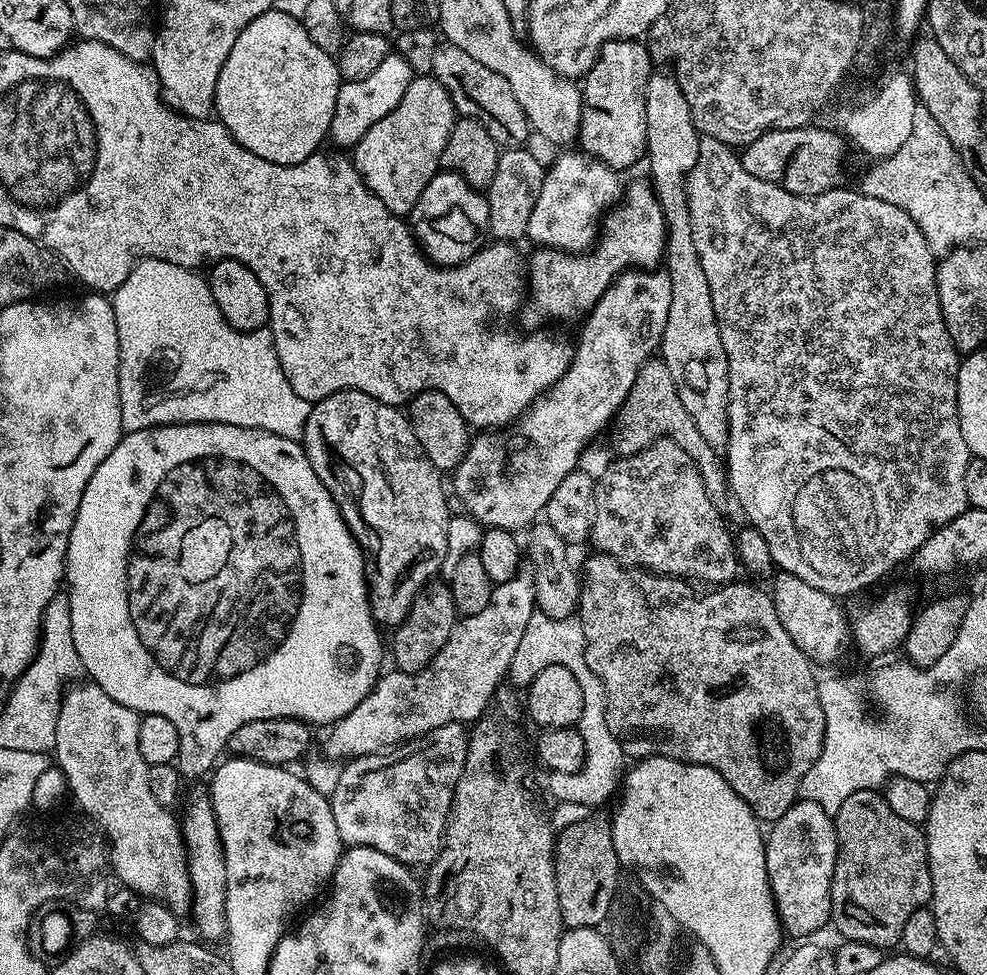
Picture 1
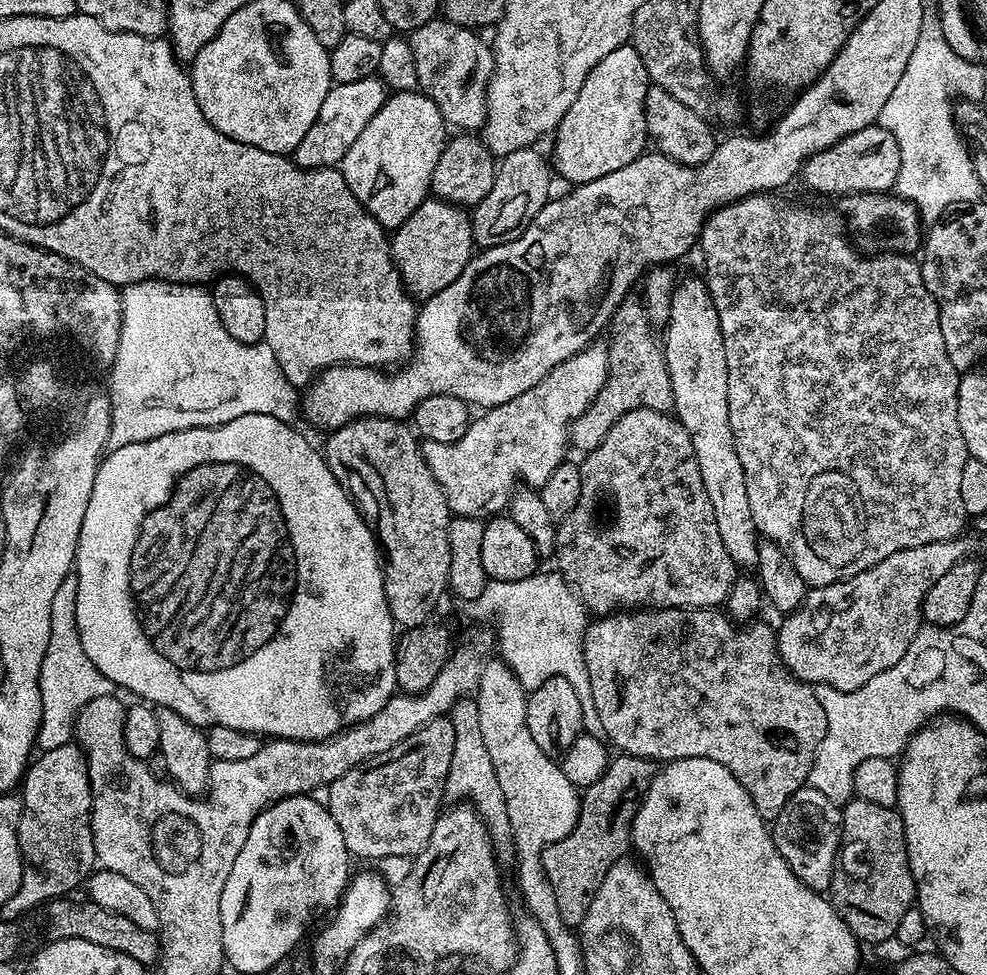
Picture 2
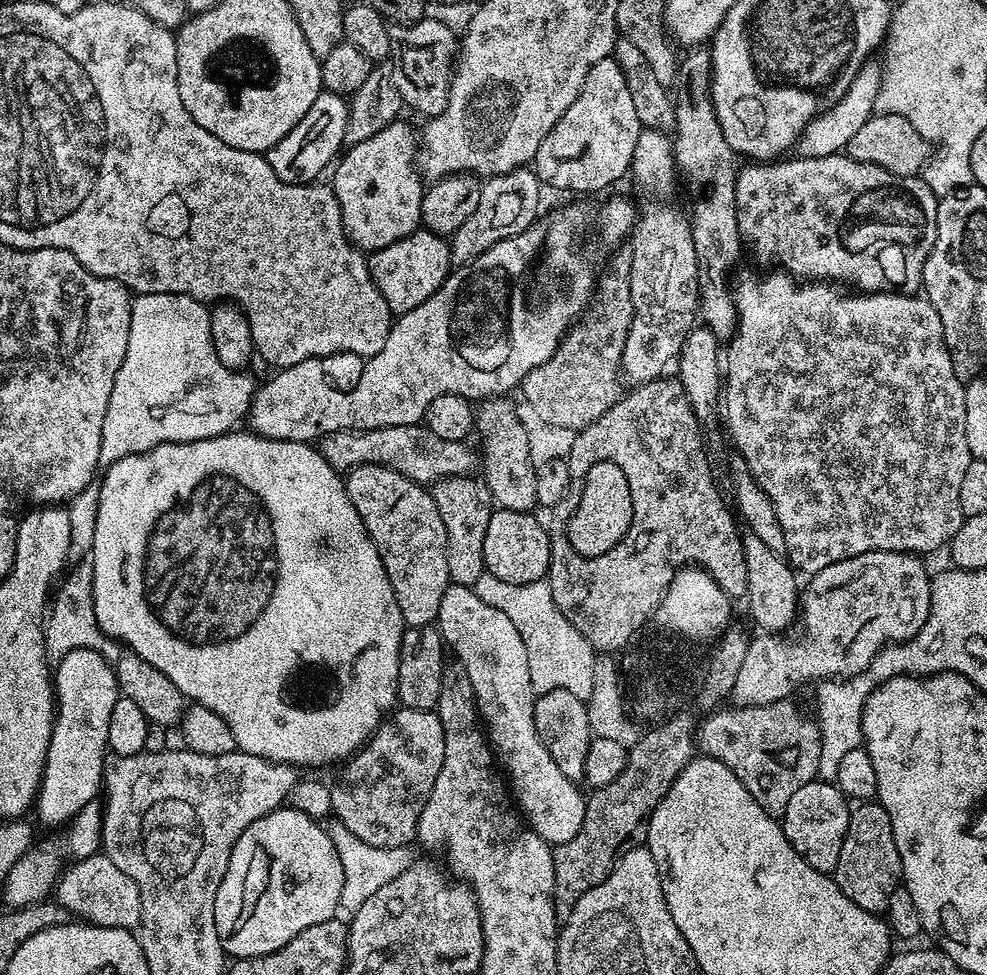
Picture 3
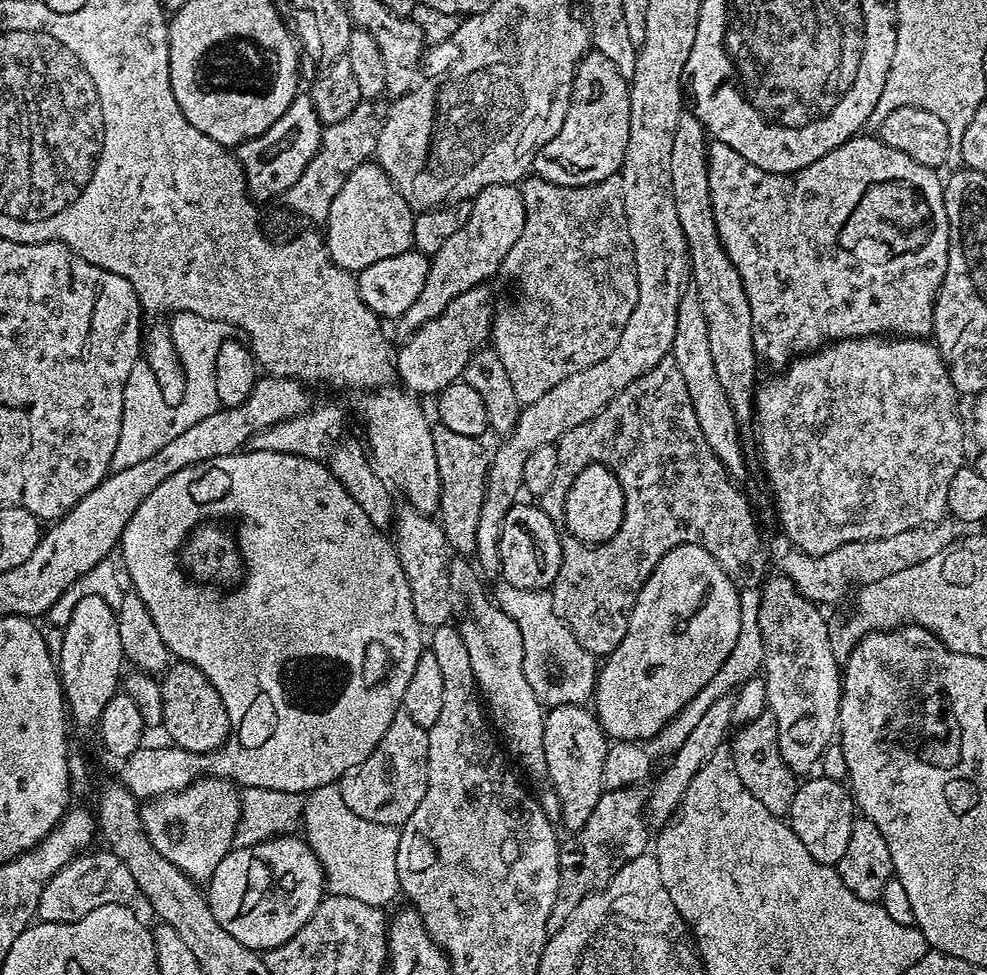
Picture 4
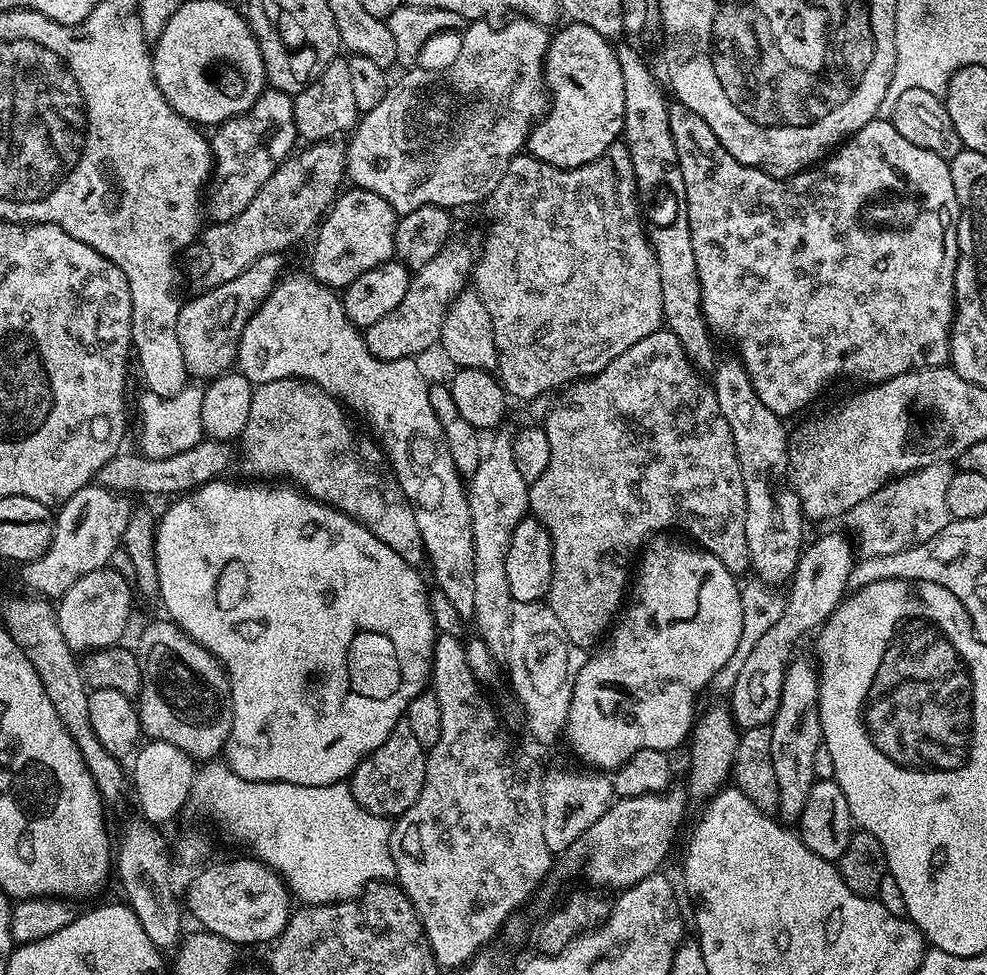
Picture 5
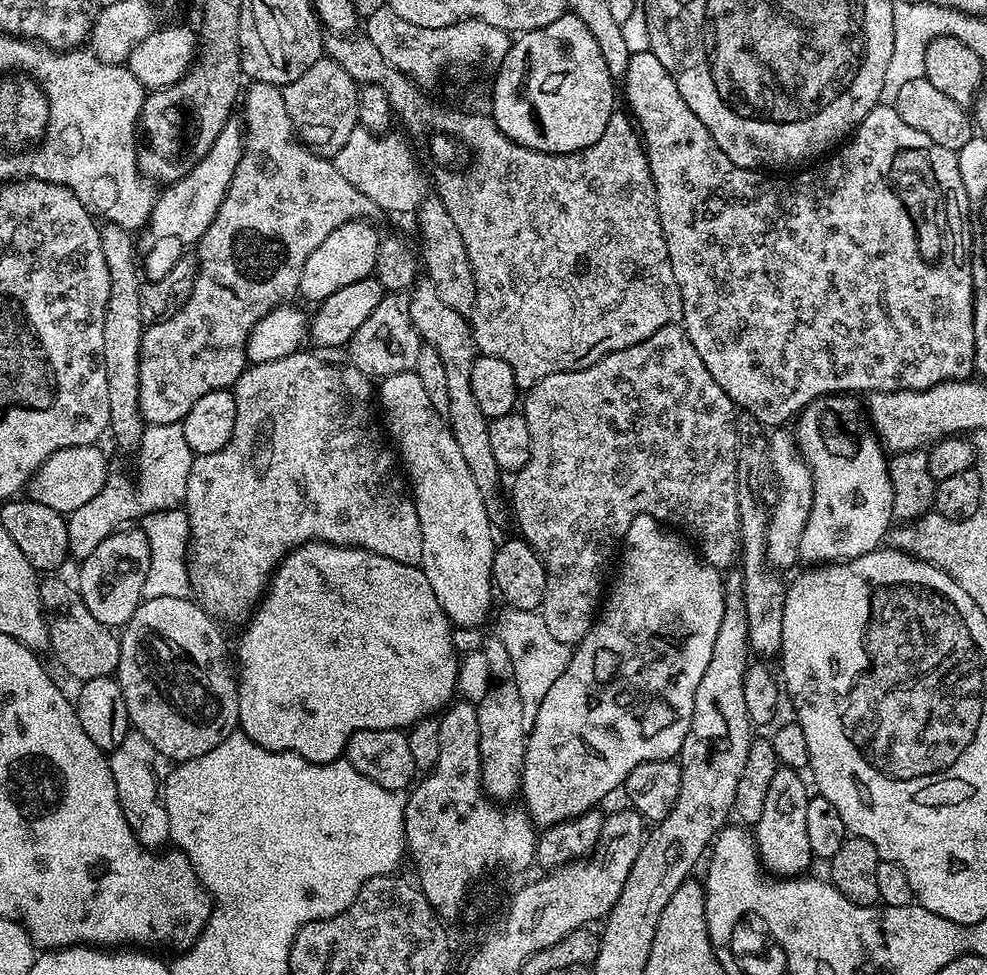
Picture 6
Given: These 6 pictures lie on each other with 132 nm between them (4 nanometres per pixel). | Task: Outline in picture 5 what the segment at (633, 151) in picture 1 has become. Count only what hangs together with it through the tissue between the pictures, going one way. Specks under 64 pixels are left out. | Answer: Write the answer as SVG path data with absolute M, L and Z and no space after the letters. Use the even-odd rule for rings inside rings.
M571 22L565 23L560 33L553 35L548 42L548 53L544 59L544 79L550 84L550 107L543 113L539 122L533 123L528 133L527 151L534 158L546 162L552 168L577 168L594 162L611 144L621 139L624 130L626 110L626 90L622 82L622 66L618 66L616 48L609 37Z

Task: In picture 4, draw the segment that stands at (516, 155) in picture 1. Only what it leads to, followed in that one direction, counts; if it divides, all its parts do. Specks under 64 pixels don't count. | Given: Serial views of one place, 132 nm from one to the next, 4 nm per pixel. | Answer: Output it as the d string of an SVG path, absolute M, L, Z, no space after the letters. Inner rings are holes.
M516 184L486 186L486 190L473 196L471 202L472 209L470 210L470 218L466 218L466 226L462 226L462 230L456 231L442 245L442 250L438 250L438 254L430 257L426 283L422 285L418 299L412 303L410 310L406 310L406 314L402 314L399 320L395 321L394 328L401 332L401 337L411 336L419 328L426 326L426 322L438 318L438 314L442 314L446 310L446 306L450 306L450 302L454 302L454 298L458 298L458 294L466 294L466 290L479 288L488 282L492 275L497 275L506 254L510 254L510 246L514 246L514 242L518 242L518 234L522 234L526 210L522 206L522 194Z

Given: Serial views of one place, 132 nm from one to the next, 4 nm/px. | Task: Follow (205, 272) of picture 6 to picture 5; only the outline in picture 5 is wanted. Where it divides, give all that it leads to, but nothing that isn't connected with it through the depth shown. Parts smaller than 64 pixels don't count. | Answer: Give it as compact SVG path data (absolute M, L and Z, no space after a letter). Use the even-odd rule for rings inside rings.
M280 254L258 258L238 278L217 288L201 291L189 304L187 301L181 307L176 333L189 377L196 379L197 376L204 380L200 382L211 382L229 371L235 365L232 364L235 360L237 363L246 322L256 313L261 302L275 290L285 271L283 258Z

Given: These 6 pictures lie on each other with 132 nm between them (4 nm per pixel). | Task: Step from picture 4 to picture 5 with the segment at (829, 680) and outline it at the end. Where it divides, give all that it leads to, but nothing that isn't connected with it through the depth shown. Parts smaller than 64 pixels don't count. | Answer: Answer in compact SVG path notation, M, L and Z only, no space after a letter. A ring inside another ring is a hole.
M797 655L795 658L792 658L788 663L788 668L785 670L785 681L782 682L782 696L780 705L777 708L776 716L773 717L770 723L770 727L772 729L772 733L770 734L770 758L774 758L774 775L778 778L778 802L780 803L778 816L779 819L784 822L799 821L802 810L806 806L806 798L810 794L813 784L815 784L818 779L816 771L813 770L812 767L814 766L814 758L816 757L816 753L821 751L822 741L824 738L824 735L822 734L822 726L820 725L820 677L818 675L818 668L811 659L808 661L806 657L799 656L800 655Z

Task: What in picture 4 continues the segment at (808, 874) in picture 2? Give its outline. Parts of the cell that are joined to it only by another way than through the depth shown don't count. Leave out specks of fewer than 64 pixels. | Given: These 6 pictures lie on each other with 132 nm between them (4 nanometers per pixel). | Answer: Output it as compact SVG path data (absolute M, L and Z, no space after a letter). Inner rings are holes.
M822 774L817 775L817 780L812 779L805 779L797 787L787 819L794 834L798 834L798 842L802 842L806 850L810 850L810 858L834 866L840 861L843 852L846 851L846 845L850 842L854 801L849 789L841 781L827 780Z

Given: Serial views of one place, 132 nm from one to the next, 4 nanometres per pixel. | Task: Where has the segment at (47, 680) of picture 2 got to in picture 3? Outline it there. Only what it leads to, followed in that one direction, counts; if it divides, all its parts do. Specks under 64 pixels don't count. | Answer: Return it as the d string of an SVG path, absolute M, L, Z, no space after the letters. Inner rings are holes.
M84 558L81 564L76 564L71 568L72 565L67 569L63 579L59 581L59 584L61 582L60 589L58 589L58 584L54 595L51 597L50 607L47 609L46 619L43 623L44 649L49 661L52 662L66 658L66 654L70 654L70 650L78 650L79 648L99 649L100 643L105 643L106 640L94 618L94 602L92 601L94 570L91 559Z

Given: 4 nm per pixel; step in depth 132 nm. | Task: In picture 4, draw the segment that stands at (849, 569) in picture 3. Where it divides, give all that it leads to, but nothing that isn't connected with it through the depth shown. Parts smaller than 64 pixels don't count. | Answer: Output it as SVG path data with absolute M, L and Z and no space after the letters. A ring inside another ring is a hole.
M731 694L713 703L713 705L707 709L706 714L703 715L703 719L699 720L695 729L688 735L682 748L671 756L669 764L672 765L661 774L656 785L650 788L648 792L646 820L649 825L663 826L669 823L669 821L679 813L680 802L684 799L690 782L694 782L694 774L698 774L698 770L704 768L706 761L714 754L714 750L718 750L722 747L726 737L729 735L728 727L733 727L732 715L735 712L735 700L736 696Z

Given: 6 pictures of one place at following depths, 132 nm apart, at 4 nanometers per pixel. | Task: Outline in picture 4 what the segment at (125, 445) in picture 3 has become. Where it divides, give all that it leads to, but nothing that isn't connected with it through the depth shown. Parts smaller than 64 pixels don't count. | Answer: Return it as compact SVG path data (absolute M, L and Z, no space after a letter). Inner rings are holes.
M177 312L171 320L170 339L174 342L184 367L185 390L180 400L169 402L162 398L162 390L158 382L154 382L154 374L148 364L137 362L134 370L130 370L130 378L126 378L124 383L120 439L124 442L132 440L132 445L128 448L129 457L132 458L158 454L158 450L162 450L166 442L190 430L194 422L210 418L210 414L214 414L216 409L221 407L216 385L216 359L222 342L229 339L229 325L223 320L202 318L193 312Z

